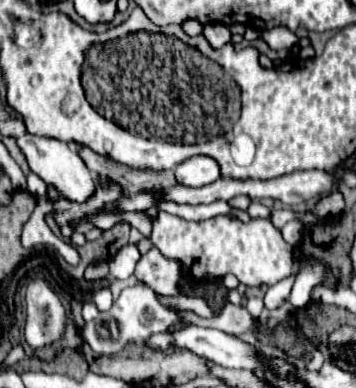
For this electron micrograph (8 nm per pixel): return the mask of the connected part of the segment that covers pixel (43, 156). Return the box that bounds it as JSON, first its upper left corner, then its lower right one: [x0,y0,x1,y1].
[17,132,95,202]

